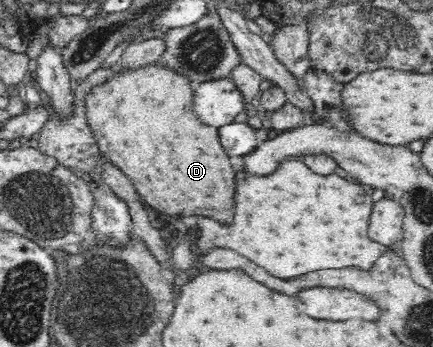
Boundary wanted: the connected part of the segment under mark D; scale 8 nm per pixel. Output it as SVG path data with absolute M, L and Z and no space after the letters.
M158 64L148 65L138 70L117 73L104 84L86 95L87 123L92 129L98 148L133 182L137 196L146 205L166 216L200 216L212 218L220 224L234 222L234 194L236 194L236 174L230 158L220 146L218 130L202 124L192 112L193 85L172 71Z

